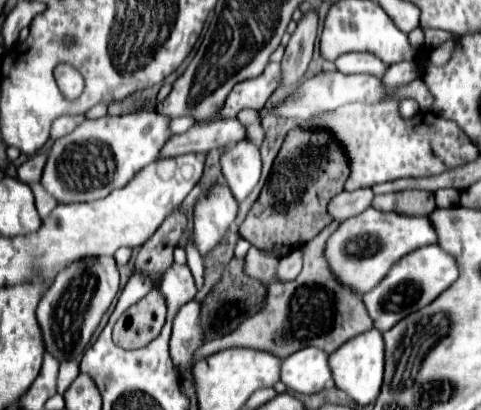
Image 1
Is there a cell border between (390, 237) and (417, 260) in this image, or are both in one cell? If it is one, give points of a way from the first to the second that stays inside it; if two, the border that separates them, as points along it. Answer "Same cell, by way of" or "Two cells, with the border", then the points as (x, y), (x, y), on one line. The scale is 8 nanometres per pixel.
Two cells, with the border (361, 296), (374, 289), (388, 274), (390, 267), (398, 262), (398, 259), (420, 247), (437, 244)

